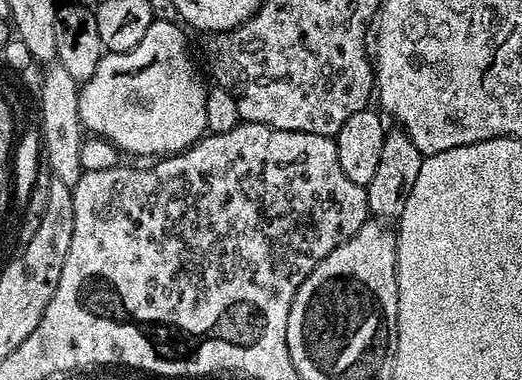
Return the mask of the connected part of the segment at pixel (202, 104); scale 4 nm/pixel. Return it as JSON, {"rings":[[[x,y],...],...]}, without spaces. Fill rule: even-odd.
{"rings":[[[154,20],[135,48],[125,53],[105,53],[88,82],[81,85],[79,116],[85,129],[107,139],[119,151],[142,156],[167,156],[187,150],[205,135],[207,81],[203,80],[179,23]]]}

